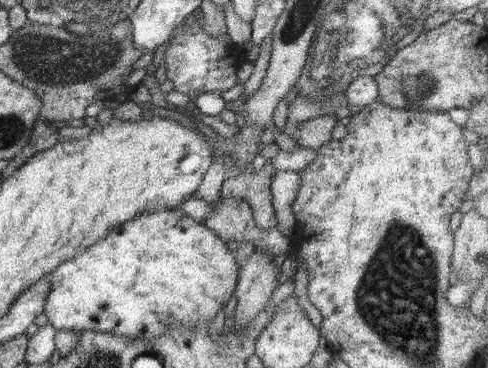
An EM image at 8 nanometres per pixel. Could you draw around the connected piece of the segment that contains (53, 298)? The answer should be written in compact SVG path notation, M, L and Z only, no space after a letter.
M168 208L140 216L132 221L119 225L116 230L106 235L106 238L98 241L96 244L89 246L82 254L75 256L72 260L67 260L64 264L60 264L56 270L50 274L50 293L46 297L45 311L43 312L50 321L50 324L58 330L71 330L77 334L83 330L95 330L96 332L105 332L114 336L124 336L133 338L134 340L143 340L150 342L151 338L156 338L161 334L166 334L179 326L189 328L189 326L197 326L203 320L210 323L218 314L218 310L225 307L228 301L232 300L235 294L236 282L239 278L238 265L234 252L226 247L218 235L212 230L208 230L202 223L194 221L190 217L186 217L180 208Z

